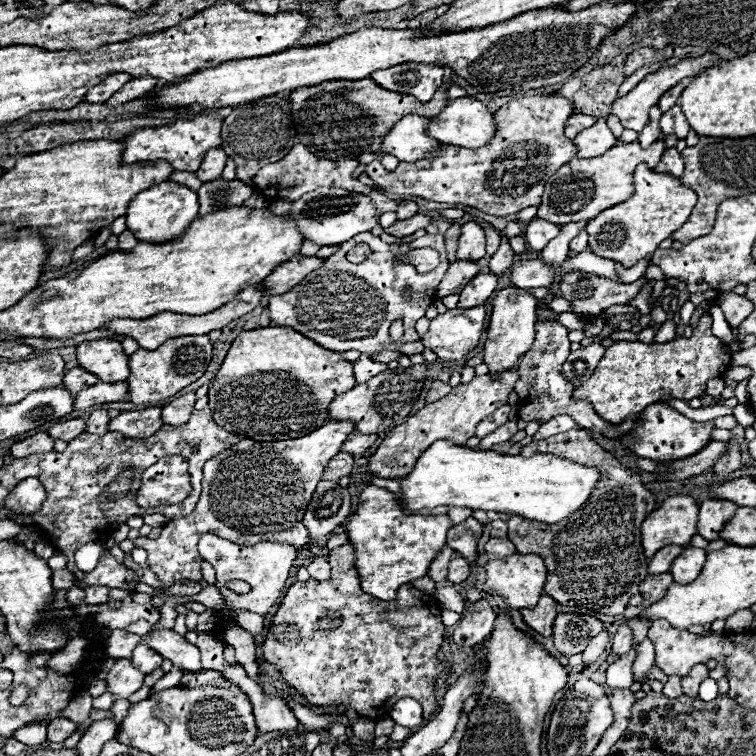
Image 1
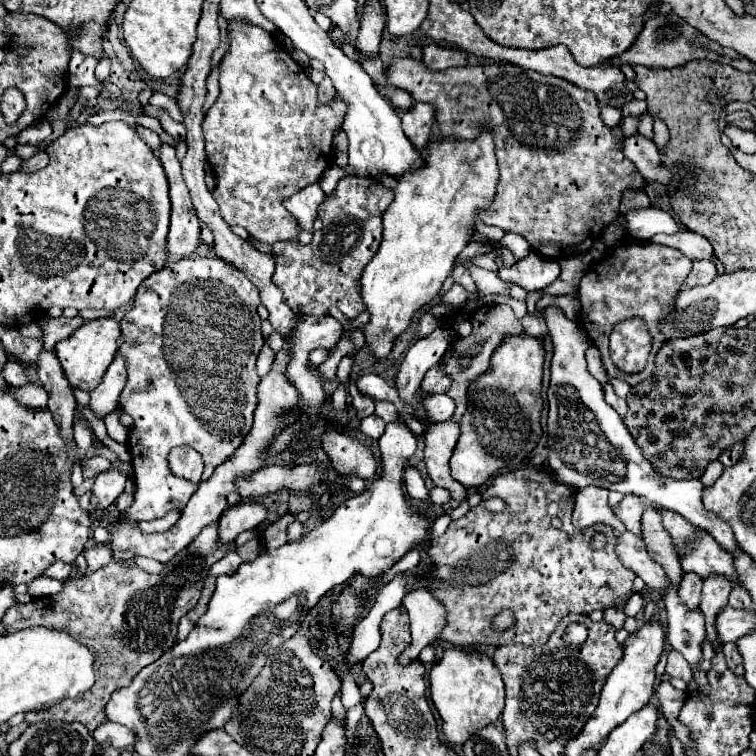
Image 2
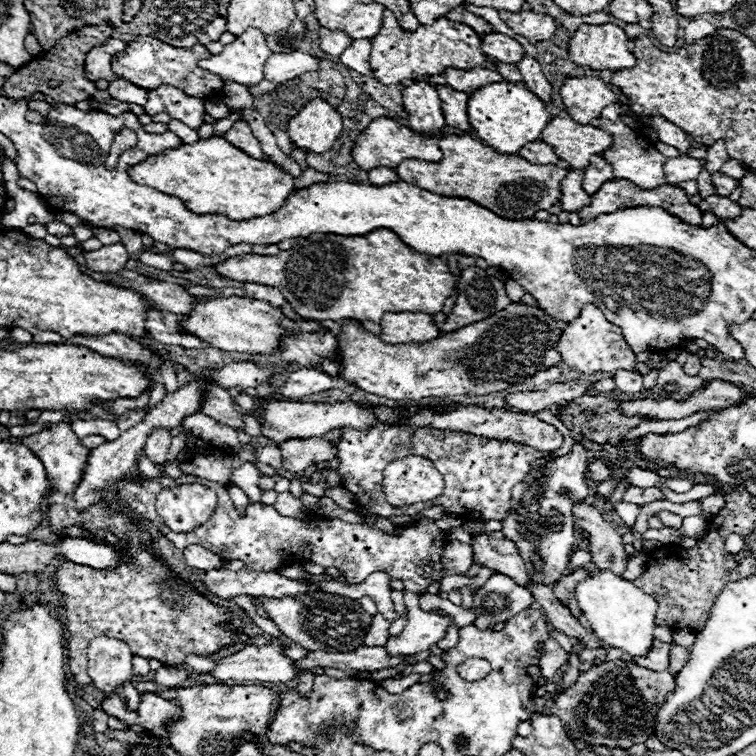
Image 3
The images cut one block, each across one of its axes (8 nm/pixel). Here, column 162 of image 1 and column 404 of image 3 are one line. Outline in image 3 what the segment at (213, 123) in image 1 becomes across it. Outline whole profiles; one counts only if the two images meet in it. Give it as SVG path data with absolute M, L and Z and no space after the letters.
M376 118L370 122L370 126L358 136L354 148L352 148L352 156L356 160L356 164L362 170L372 170L378 166L386 166L386 168L394 168L398 166L402 160L408 158L416 158L416 160L426 160L426 162L438 162L442 160L442 152L438 148L438 140L442 138L442 134L438 132L436 136L422 136L416 134L414 130L398 124L392 118Z

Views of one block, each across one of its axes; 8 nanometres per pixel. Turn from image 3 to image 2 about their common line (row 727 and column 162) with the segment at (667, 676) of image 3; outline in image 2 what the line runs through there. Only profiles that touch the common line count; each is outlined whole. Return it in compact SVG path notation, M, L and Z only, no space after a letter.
M212 522L212 526L206 526L190 546L186 546L184 550L180 550L180 554L166 562L160 574L148 574L132 562L112 560L92 574L68 578L62 592L54 596L36 598L28 604L14 604L2 618L6 632L34 626L46 626L54 630L60 628L72 634L78 642L84 642L96 658L96 684L92 686L92 690L88 690L88 694L84 694L86 700L82 696L82 700L74 698L68 702L58 702L52 708L28 712L26 720L30 724L44 720L80 722L90 732L94 732L106 720L104 708L110 696L116 690L128 686L142 668L156 662L178 642L180 616L196 606L208 570L232 548L234 544L228 546L228 550L220 550L220 546L216 546L216 522Z

